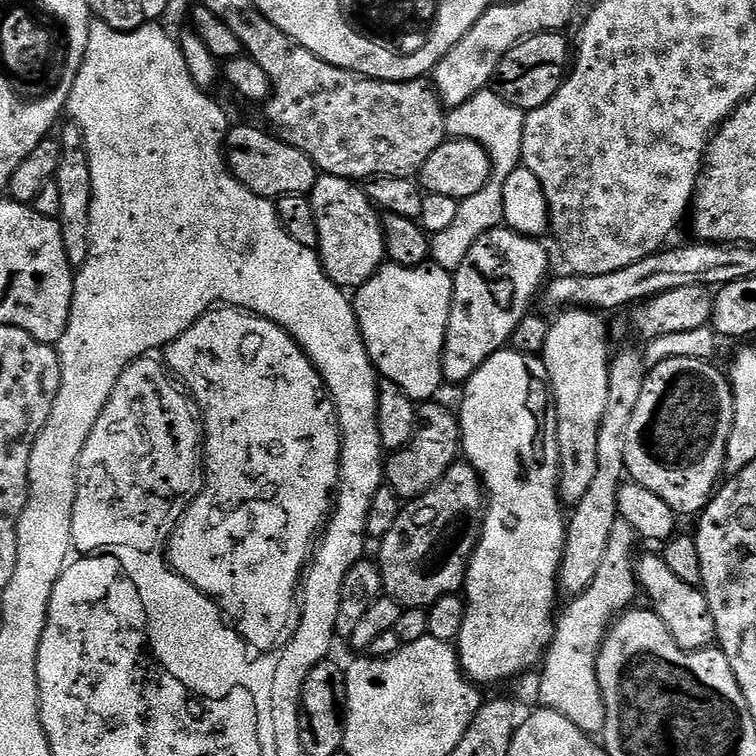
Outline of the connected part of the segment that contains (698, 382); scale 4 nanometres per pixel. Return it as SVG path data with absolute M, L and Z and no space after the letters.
M670 358L661 364L651 365L647 369L642 395L638 398L638 406L634 409L634 414L630 414L630 426L626 426L626 472L635 483L641 484L650 494L658 494L666 506L670 506L673 512L681 517L692 516L703 512L705 506L712 501L726 469L726 446L730 442L730 434L734 426L734 394L732 393L732 382L727 375L724 376L715 368L712 360L699 360L698 358Z

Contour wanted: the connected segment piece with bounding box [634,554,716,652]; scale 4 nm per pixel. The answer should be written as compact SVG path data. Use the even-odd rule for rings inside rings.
M663 555L644 556L635 561L637 585L648 595L647 603L651 611L662 618L666 630L682 646L682 650L698 650L710 648L716 644L716 627L714 626L714 614L710 614L710 602L706 602L703 591L697 585L690 582L682 582L682 578L676 577L666 566Z

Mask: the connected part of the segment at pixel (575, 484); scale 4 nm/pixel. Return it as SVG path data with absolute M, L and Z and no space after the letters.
M568 308L561 311L557 320L550 323L550 334L546 336L546 346L542 353L542 359L548 371L548 383L552 386L552 403L556 413L556 441L558 442L558 454L560 455L560 499L565 505L575 506L586 494L590 487L590 481L594 479L594 473L598 470L598 426L602 426L602 413L606 411L606 394L608 393L608 366L610 363L610 351L608 352L608 328L604 325L605 317L587 308Z

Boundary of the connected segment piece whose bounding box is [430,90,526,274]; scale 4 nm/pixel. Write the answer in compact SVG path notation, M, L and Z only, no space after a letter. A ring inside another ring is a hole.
M485 90L474 94L470 102L451 109L444 117L444 131L457 140L477 140L490 154L492 159L492 177L478 194L460 201L454 223L447 230L435 233L430 240L430 260L433 265L447 272L456 273L470 246L490 230L504 224L504 183L515 168L521 167L522 130L526 113L521 108L510 106L494 90Z

